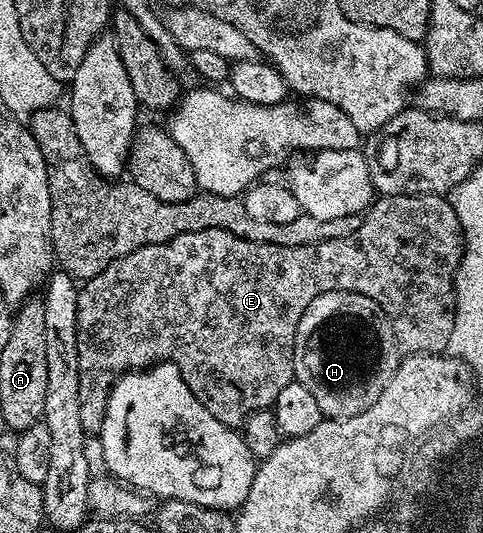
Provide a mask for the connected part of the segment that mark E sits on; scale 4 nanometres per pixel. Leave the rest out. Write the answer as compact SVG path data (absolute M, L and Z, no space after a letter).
M385 195L376 198L363 215L363 220L361 221L359 229L352 233L352 235L337 237L336 239L321 241L320 243L313 243L311 245L269 245L268 243L258 243L257 241L242 239L233 233L229 233L225 229L217 229L216 227L186 231L164 243L150 243L149 245L145 245L141 249L137 249L133 253L129 253L125 257L113 261L105 270L101 273L97 273L97 277L86 280L86 282L79 287L79 296L77 297L77 353L79 354L79 380L81 381L81 425L83 426L84 432L91 437L98 436L99 431L103 427L103 418L105 417L107 398L111 392L111 386L115 384L116 379L118 379L120 375L125 375L128 371L142 371L146 368L155 366L157 363L172 363L173 365L177 365L177 369L181 373L185 385L189 385L193 397L197 397L197 401L201 401L201 405L205 405L205 409L209 409L209 413L213 413L213 417L217 417L217 421L221 421L227 427L238 428L245 418L245 413L270 408L272 404L274 404L277 393L281 393L281 389L285 389L285 385L289 385L293 382L295 378L295 370L293 369L293 345L295 344L297 325L301 321L301 317L305 313L307 306L310 305L318 295L323 294L325 291L358 289L365 297L373 297L373 301L377 301L377 305L381 305L387 310L387 316L393 325L393 333L395 334L395 340L397 341L400 352L406 353L407 355L438 355L446 352L447 346L449 345L449 333L453 333L453 325L455 324L455 270L459 268L459 263L462 259L463 230L461 229L461 221L453 209L450 198L441 195Z

